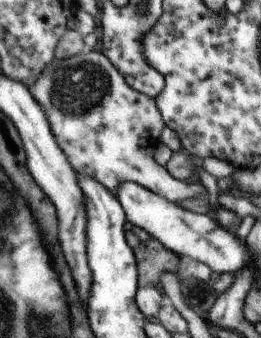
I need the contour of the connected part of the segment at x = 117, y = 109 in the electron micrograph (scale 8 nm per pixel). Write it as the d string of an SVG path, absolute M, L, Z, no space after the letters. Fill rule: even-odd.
M87 49L71 59L55 61L29 89L47 111L55 139L71 167L79 175L99 181L113 197L123 183L137 183L171 203L207 195L201 183L179 181L165 167L153 163L153 151L165 123L161 109L155 99L135 91L105 53Z

